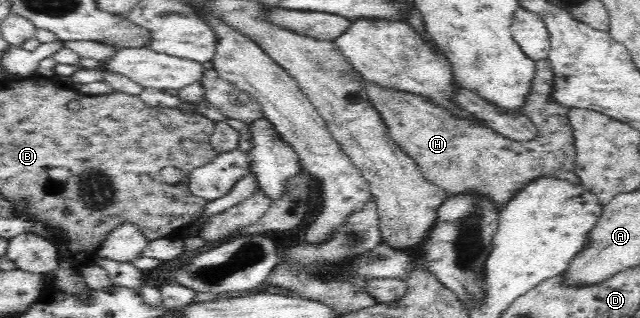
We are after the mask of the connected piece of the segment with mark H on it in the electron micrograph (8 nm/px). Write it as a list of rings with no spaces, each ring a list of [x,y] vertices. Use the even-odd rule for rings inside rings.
[[[549,58],[535,61],[531,93],[526,97],[521,113],[529,117],[538,133],[526,141],[514,141],[483,123],[461,119],[448,109],[414,93],[387,89],[366,80],[364,90],[368,101],[382,115],[396,146],[416,162],[429,182],[446,190],[448,196],[478,192],[494,201],[500,211],[523,185],[539,177],[552,176],[574,184],[581,183],[574,171],[577,152],[574,132],[569,123],[570,108],[552,100],[555,75],[550,62]]]

